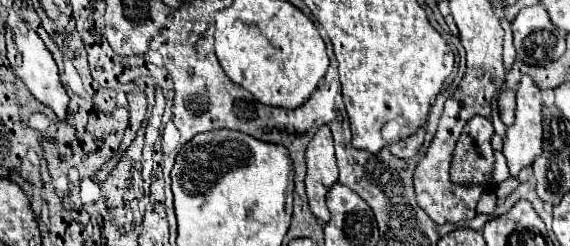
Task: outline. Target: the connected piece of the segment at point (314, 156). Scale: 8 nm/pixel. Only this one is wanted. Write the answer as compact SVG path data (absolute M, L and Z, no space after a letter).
M329 125L319 127L319 131L313 135L307 153L307 197L309 197L309 207L313 215L327 223L329 221L329 209L325 195L333 183L337 183L339 169L335 163L335 151L333 151L333 137Z

